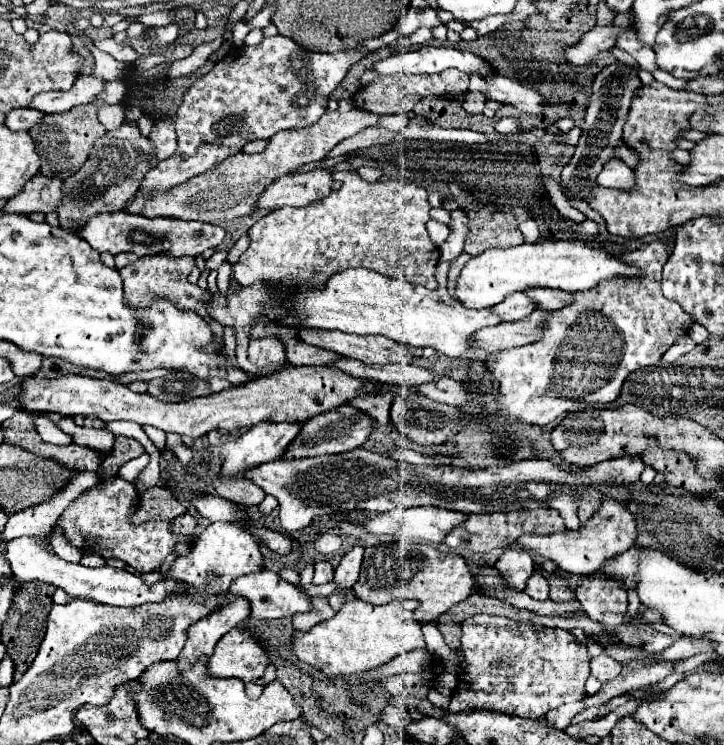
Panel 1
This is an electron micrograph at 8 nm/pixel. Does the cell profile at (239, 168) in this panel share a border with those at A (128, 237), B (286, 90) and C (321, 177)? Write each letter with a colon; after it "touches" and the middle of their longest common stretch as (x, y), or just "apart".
A: touches (167, 216)
B: touches (190, 178)
C: touches (268, 186)

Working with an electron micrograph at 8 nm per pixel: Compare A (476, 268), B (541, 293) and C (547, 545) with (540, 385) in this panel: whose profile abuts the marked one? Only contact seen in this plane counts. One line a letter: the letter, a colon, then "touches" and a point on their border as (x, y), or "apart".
A: touches (616, 277)
B: touches (564, 306)
C: apart

